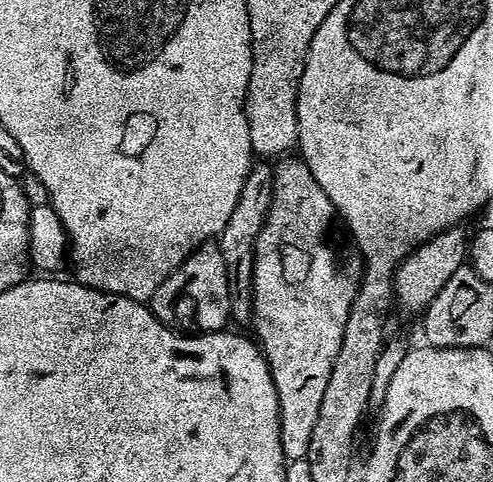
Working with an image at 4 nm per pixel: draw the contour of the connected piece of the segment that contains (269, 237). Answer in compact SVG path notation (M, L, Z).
M278 158L273 167L271 205L257 238L257 250L253 253L251 328L253 327L252 334L265 354L279 397L281 448L286 460L304 459L307 445L311 445L311 433L319 418L319 405L323 402L327 380L331 378L331 365L335 365L339 345L343 345L347 313L351 313L351 301L355 301L357 296L358 284L337 264L337 255L325 240L329 235L329 222L332 219L335 219L335 212L331 201L327 193L319 189L319 181L315 181L304 159Z

